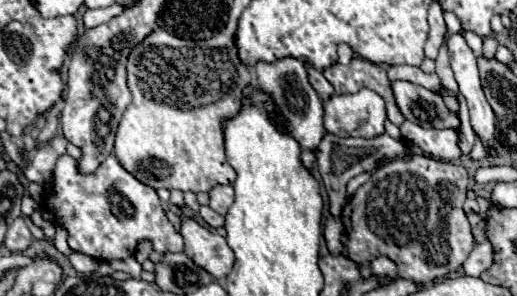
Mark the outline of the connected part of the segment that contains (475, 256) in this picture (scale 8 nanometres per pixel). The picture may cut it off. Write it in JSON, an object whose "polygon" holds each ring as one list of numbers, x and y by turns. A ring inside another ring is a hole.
{"polygon":[[482,241,482,243,474,245,474,249,470,251,462,269,470,277,480,277,490,265,492,265,492,245,488,241]]}

